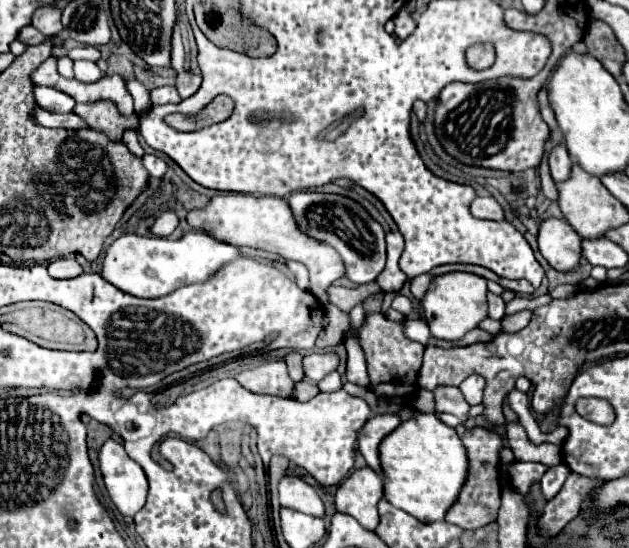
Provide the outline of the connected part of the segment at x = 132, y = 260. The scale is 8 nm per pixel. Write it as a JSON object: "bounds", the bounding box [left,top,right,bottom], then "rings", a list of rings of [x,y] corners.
{"bounds":[101,231,245,297],"rings":[[[199,231],[183,233],[179,239],[123,235],[107,247],[101,277],[117,289],[135,297],[163,297],[183,285],[209,279],[209,275],[217,273],[225,263],[241,255],[245,255],[243,249],[221,243],[211,235]]]}

